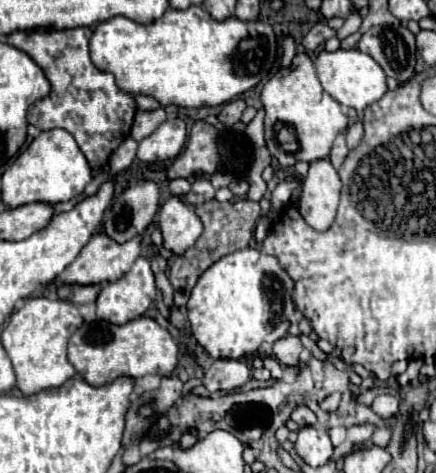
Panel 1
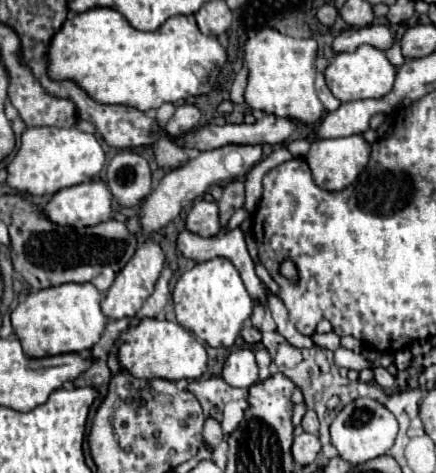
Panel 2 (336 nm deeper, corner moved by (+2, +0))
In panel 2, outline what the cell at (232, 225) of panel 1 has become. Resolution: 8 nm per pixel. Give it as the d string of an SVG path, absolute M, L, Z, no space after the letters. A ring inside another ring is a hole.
M233 180L225 184L223 196L217 202L219 204L219 222L221 222L221 234L227 232L227 222L233 216L233 212L245 204L245 186L239 180Z

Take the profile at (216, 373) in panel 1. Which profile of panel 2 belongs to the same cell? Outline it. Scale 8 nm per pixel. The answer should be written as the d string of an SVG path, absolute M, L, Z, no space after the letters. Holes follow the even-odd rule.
M241 348L233 352L223 366L223 380L235 388L249 388L257 382L259 370L251 350Z

